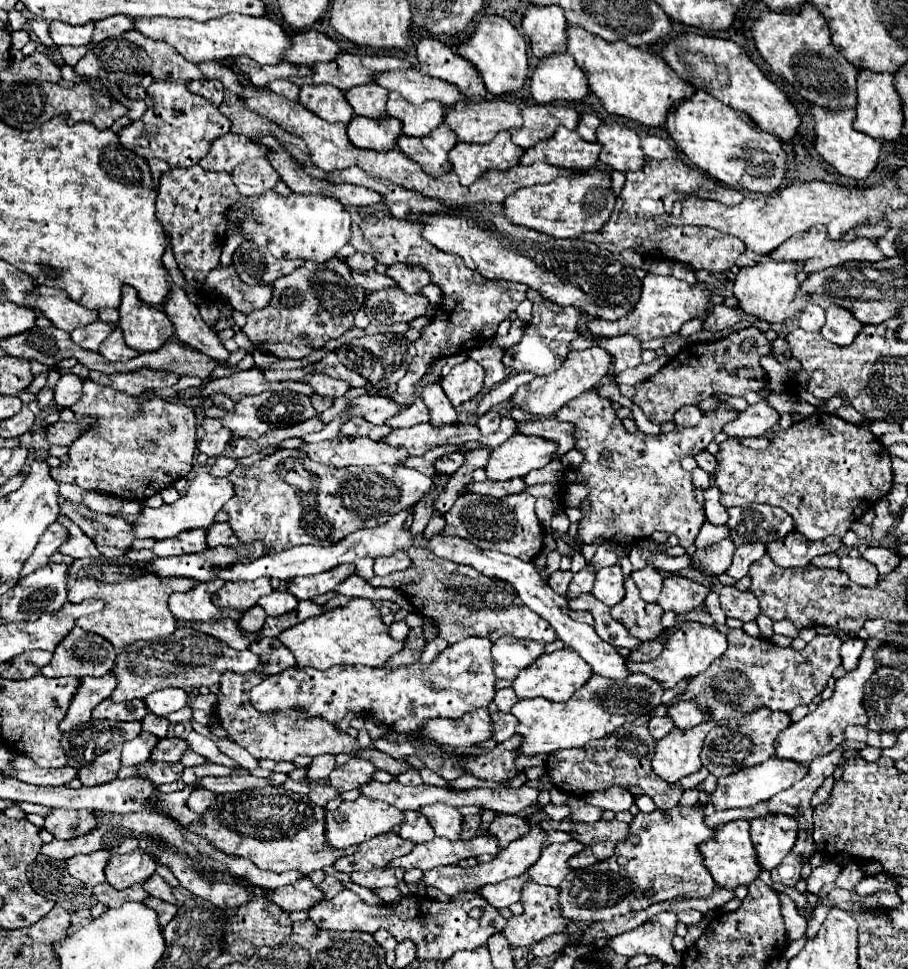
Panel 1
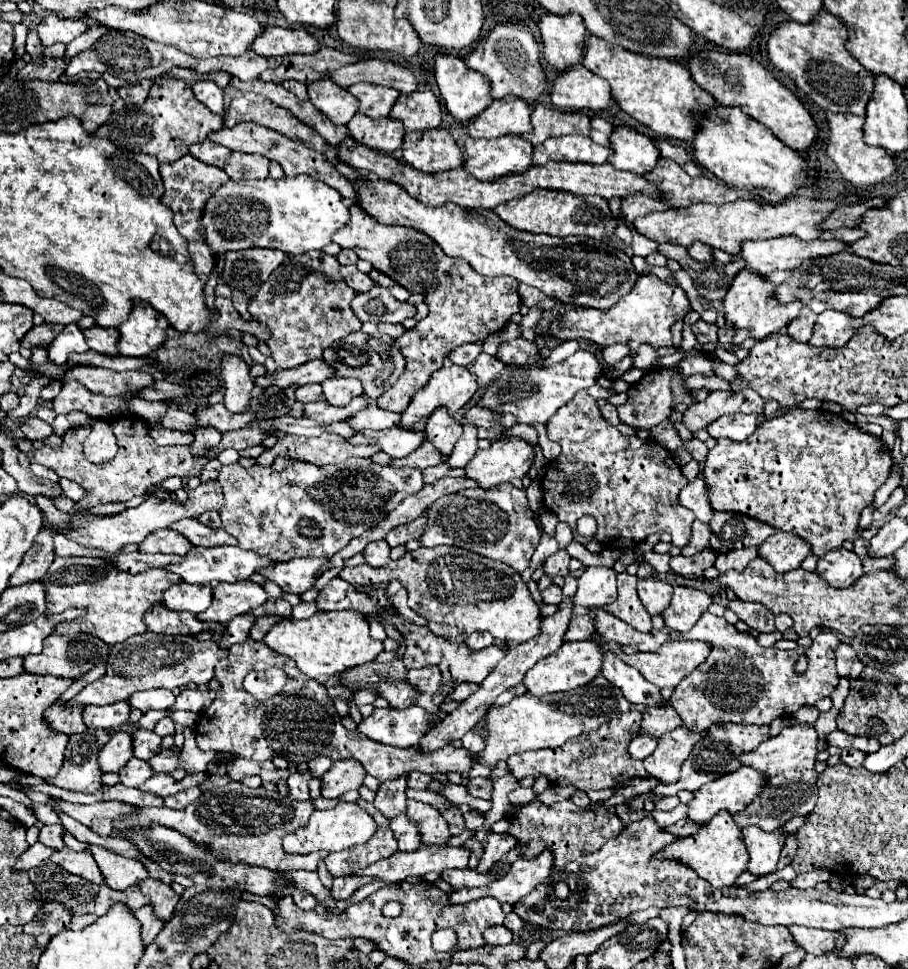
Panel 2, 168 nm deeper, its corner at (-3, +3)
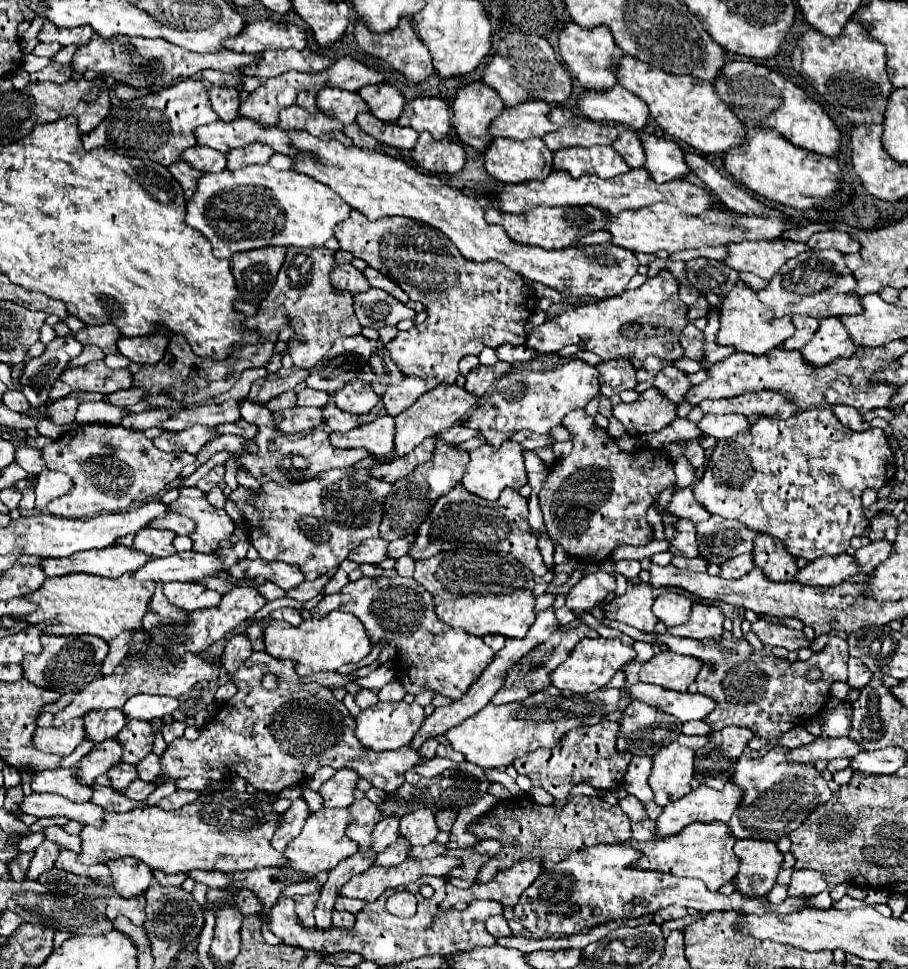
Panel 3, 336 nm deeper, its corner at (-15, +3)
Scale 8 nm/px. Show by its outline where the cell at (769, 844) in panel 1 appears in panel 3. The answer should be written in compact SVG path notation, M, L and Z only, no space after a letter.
M738 840L734 852L740 856L740 872L736 874L738 892L746 896L766 896L776 884L784 856L776 842Z

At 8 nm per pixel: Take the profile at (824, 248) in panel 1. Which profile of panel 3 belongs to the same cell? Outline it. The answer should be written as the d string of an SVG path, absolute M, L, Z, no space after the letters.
M776 238L776 240L744 240L738 244L728 244L730 256L724 260L730 268L738 272L752 272L764 280L772 280L776 272L800 252L806 252L808 246Z

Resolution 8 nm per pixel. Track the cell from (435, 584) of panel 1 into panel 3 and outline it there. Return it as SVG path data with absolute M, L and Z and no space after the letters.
M464 486L452 488L452 492L448 492L434 504L432 512L428 514L428 520L418 528L416 542L410 546L408 554L414 560L418 560L414 570L414 580L424 588L428 588L428 592L434 598L436 616L444 624L452 628L462 628L464 632L470 632L480 638L484 634L502 634L506 638L524 638L528 634L530 626L536 620L536 612L534 612L536 596L532 592L536 584L534 576L544 576L548 568L542 560L538 538L534 536L528 524L528 500L520 496L518 490L504 488L496 502L488 502L484 498L472 496L468 490L464 490Z

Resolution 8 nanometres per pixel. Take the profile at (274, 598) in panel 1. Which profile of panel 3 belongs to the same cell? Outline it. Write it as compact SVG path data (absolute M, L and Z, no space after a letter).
M282 608L282 610L276 610L276 612L272 612L272 618L274 618L274 620L284 620L284 622L294 624L294 626L298 626L298 624L302 622L300 610L296 610L296 608Z

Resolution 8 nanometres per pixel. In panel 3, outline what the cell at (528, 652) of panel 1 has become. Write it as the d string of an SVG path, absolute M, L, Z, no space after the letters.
M364 576L356 582L348 582L340 592L324 596L320 604L312 608L312 616L322 618L332 610L350 612L362 620L374 644L384 640L398 648L400 658L396 662L396 676L410 694L416 694L420 688L432 688L442 696L458 700L494 660L494 652L484 644L482 638L458 628L452 630L440 622L434 614L430 592L426 592L426 588L416 584L412 578Z

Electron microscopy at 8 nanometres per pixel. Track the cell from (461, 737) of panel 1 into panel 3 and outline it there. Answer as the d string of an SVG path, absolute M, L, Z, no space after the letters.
M378 702L368 710L362 710L356 718L356 734L360 736L360 742L364 746L374 748L376 752L382 750L398 750L402 746L410 746L412 738L424 724L424 708L418 704L406 704L406 702Z

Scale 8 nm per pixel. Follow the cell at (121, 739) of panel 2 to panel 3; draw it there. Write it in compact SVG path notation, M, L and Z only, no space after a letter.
M116 738L104 740L80 762L80 780L84 784L92 784L94 778L106 774L110 768L122 764L122 744Z

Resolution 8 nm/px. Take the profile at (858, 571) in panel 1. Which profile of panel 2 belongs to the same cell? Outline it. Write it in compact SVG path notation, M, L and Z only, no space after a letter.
M834 548L818 558L816 574L834 588L848 588L862 576L862 560L846 548Z

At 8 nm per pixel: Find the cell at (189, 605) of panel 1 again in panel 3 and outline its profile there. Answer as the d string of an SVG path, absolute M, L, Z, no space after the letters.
M192 582L192 584L164 584L164 596L178 608L182 610L202 610L202 608L212 608L216 604L220 604L220 594L198 584L198 582Z

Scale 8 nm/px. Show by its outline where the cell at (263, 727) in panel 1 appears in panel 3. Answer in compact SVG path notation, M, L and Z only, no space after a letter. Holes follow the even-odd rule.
M252 652L252 656L232 676L232 682L236 684L238 692L220 706L220 710L212 716L212 720L206 726L200 728L200 736L196 740L176 738L168 746L168 750L160 756L164 768L164 780L158 780L158 784L170 778L178 780L186 776L202 776L206 780L228 780L236 772L238 776L254 784L258 790L280 792L288 784L306 780L320 766L332 766L334 770L352 768L360 774L360 778L372 782L372 786L386 792L394 792L404 784L406 772L414 770L418 764L424 762L422 754L410 746L398 750L386 750L386 752L374 752L372 748L366 748L356 736L354 718L350 716L348 708L334 698L332 688L318 686L316 682L302 684L300 676L296 674L296 664L292 660L280 660L270 656L268 652ZM268 672L280 676L278 692L264 692L264 688L260 688L260 678Z

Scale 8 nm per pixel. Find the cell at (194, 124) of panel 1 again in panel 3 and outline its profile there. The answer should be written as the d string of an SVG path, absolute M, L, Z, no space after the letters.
M180 80L178 84L152 92L144 98L134 98L114 104L110 116L102 124L98 124L92 132L84 134L82 142L86 150L104 146L124 156L148 158L162 166L170 166L180 160L186 148L196 144L194 130L200 124L212 124L218 120L220 118L210 106L206 86L198 80Z

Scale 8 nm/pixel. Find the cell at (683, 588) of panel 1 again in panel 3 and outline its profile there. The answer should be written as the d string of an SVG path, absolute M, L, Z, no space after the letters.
M694 602L692 612L690 612L690 620L668 628L668 634L696 638L696 640L720 638L722 636L722 622L724 622L724 614L718 606Z

